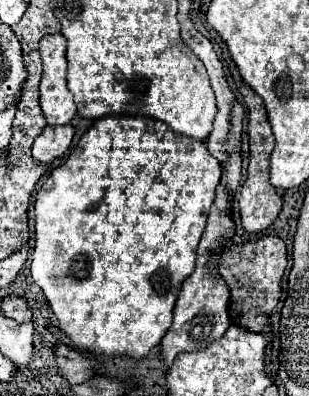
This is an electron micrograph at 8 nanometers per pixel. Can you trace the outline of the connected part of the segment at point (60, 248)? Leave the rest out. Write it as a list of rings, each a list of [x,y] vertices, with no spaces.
[[[111,115],[93,123],[93,127],[79,139],[77,147],[69,153],[63,165],[51,171],[49,179],[37,191],[35,197],[35,247],[31,253],[31,277],[41,287],[53,315],[59,321],[61,331],[73,341],[79,351],[105,355],[105,357],[131,357],[141,361],[149,351],[161,343],[163,335],[171,327],[173,305],[179,287],[197,267],[197,245],[207,225],[209,209],[215,201],[215,189],[221,179],[221,163],[209,153],[203,141],[191,141],[189,137],[171,135],[171,129],[151,117]]]

